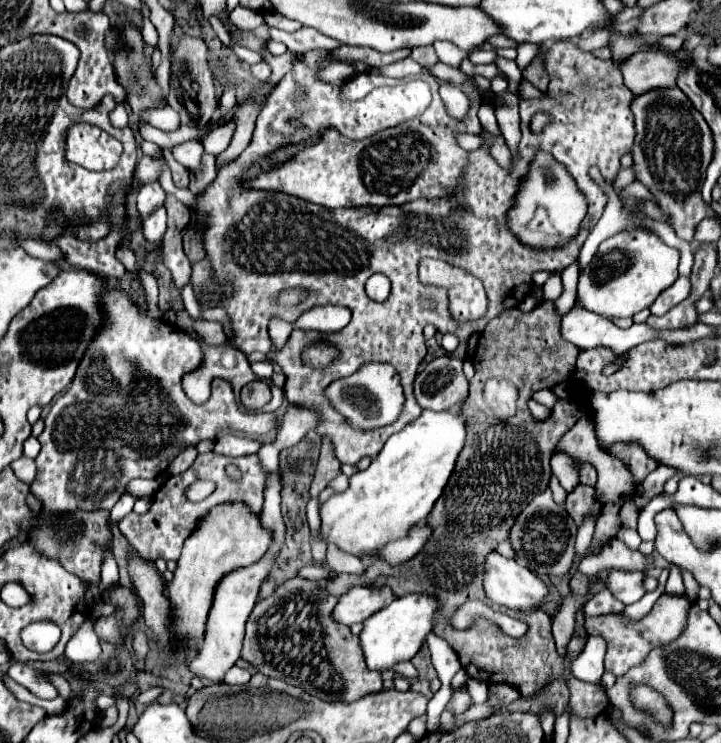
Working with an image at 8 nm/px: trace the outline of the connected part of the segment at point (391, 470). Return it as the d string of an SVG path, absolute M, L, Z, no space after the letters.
M422 411L420 419L408 423L408 427L386 441L366 471L358 471L350 477L350 487L344 493L332 495L322 505L322 539L364 559L372 557L372 549L380 549L388 541L404 537L408 527L430 515L454 471L456 457L464 443L466 417L462 413Z

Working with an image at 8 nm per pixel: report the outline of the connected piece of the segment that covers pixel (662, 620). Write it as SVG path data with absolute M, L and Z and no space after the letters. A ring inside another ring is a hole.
M660 595L654 603L652 611L638 623L626 623L622 615L600 615L600 617L588 617L584 621L588 635L602 635L608 641L606 651L606 671L614 675L624 675L630 667L644 661L648 651L656 645L670 643L686 625L686 613L688 613L690 601L684 595Z

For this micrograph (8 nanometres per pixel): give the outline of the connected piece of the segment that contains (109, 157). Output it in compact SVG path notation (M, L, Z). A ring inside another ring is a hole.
M76 123L68 129L66 159L70 163L82 165L88 171L110 171L118 165L120 155L122 143L98 127Z

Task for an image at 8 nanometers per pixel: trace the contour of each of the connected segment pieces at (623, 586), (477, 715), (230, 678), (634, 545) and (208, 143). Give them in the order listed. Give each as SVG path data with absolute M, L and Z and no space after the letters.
M616 571L608 577L606 585L616 595L616 599L620 599L624 605L630 605L644 597L644 577L646 575L642 571Z
M488 691L488 699L484 701L484 705L472 705L468 711L464 711L462 715L456 715L454 717L454 725L460 727L464 723L470 723L470 721L480 721L484 717L490 717L494 713L494 707L490 705L490 691Z
M234 665L234 667L226 673L224 683L228 683L228 685L244 685L244 683L248 683L248 681L250 681L250 677L252 677L252 671L242 669L242 667L236 667L236 665Z
M623 526L620 527L616 537L632 550L638 550L642 542L636 530L627 529Z
M230 121L228 125L224 125L224 127L216 127L204 141L202 141L202 145L204 145L204 149L206 149L206 153L210 153L210 155L220 155L226 147L228 147L228 143L230 143L230 139L232 139L232 129L234 129L234 123Z

